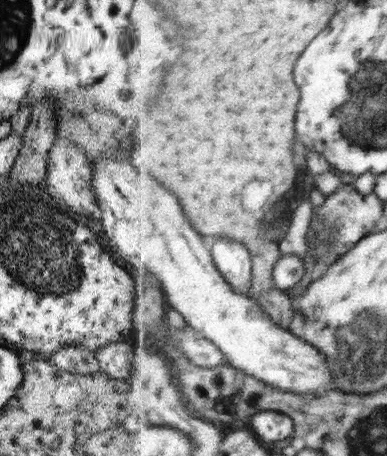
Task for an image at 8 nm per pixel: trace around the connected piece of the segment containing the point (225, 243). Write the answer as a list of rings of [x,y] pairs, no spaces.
[[[214,238],[209,242],[212,245],[212,256],[216,267],[224,279],[239,294],[249,294],[253,283],[254,257],[248,247],[240,241],[230,238]]]

